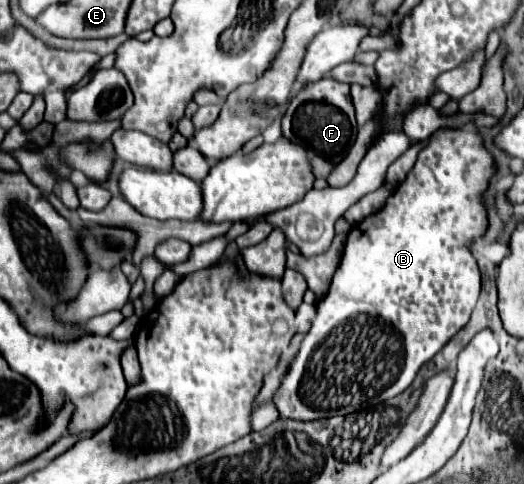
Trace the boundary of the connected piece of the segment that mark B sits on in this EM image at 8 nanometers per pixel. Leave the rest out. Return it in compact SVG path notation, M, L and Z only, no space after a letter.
M440 129L430 137L430 143L426 145L426 149L422 149L418 153L418 161L416 165L410 169L408 177L398 185L398 189L394 191L394 195L386 201L386 205L366 217L360 225L352 227L344 245L344 253L340 259L340 265L334 273L332 285L328 289L328 293L324 295L324 299L318 301L316 305L316 317L312 319L312 325L308 329L308 333L304 335L300 349L296 353L296 357L290 361L288 371L282 375L282 383L278 387L278 391L272 397L272 403L278 409L280 419L296 419L296 421L314 421L314 419L328 419L328 417L336 417L336 415L350 415L354 411L364 411L368 407L374 407L386 399L392 399L396 395L400 395L406 387L410 387L410 383L414 381L418 369L430 361L470 319L470 313L476 305L478 293L480 293L480 271L478 265L474 261L474 257L468 251L468 243L476 237L480 237L486 227L486 209L480 201L482 193L488 187L488 179L494 173L494 161L492 155L482 147L482 139L478 135L476 129L466 131L466 129Z

